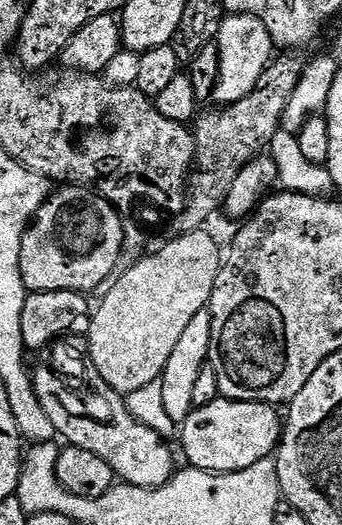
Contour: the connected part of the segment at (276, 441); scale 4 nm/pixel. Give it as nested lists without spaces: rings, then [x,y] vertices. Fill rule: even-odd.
[[[217,399],[206,407],[193,409],[178,433],[188,456],[187,464],[208,473],[237,473],[272,457],[282,440],[282,417],[276,413],[279,412],[270,405],[227,399]]]

